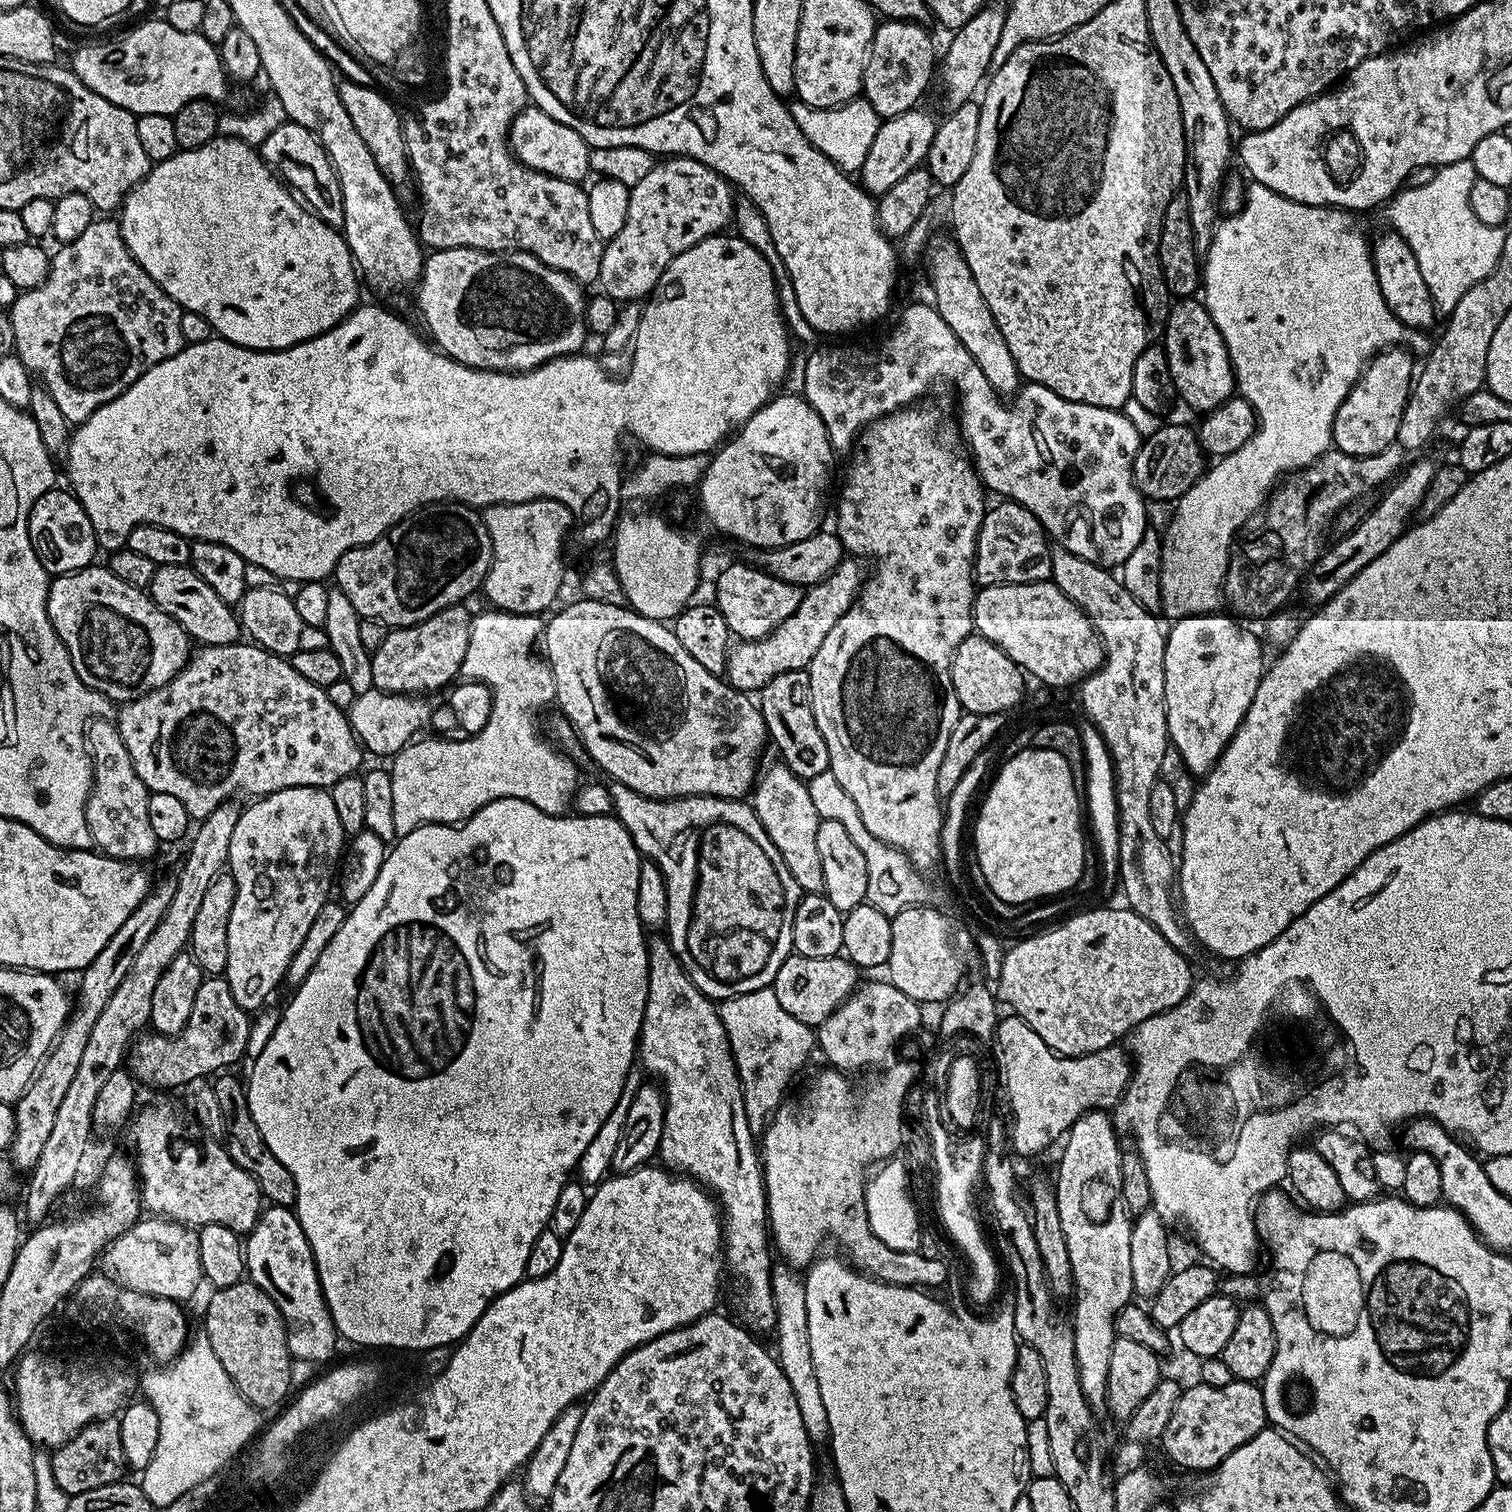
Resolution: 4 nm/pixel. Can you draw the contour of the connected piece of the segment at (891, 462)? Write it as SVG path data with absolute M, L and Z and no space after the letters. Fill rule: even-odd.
M917 402L907 408L900 408L896 412L892 412L888 416L884 416L880 420L875 420L872 424L866 425L863 432L856 437L856 443L850 453L852 461L848 464L848 473L844 476L844 485L840 488L840 501L836 504L836 525L834 531L836 537L840 539L840 544L844 548L845 553L852 558L863 558L865 561L876 560L876 569L871 569L870 575L865 579L864 585L860 587L860 592L856 596L855 602L850 606L850 610L846 610L846 614L842 614L842 618L838 618L837 624L832 627L830 634L826 634L822 646L818 646L818 654L814 654L814 658L807 666L808 677L810 678L810 702L814 710L814 722L818 722L818 730L822 730L822 738L826 738L826 746L830 750L830 762L828 763L828 771L834 774L834 778L838 778L838 783L842 786L842 790L846 790L846 794L850 794L850 798L854 801L854 806L858 806L858 814L862 814L862 823L865 824L866 830L870 830L870 834L874 834L874 838L882 838L882 842L886 842L890 846L894 846L899 852L905 852L912 863L921 870L929 870L941 863L940 854L940 831L944 825L944 808L942 807L942 798L938 794L936 787L938 786L938 766L942 766L942 754L946 754L946 742L950 742L950 730L954 730L954 726L958 722L958 718L962 715L962 709L958 702L958 694L954 694L954 682L952 681L952 659L954 658L954 650L958 650L958 646L967 636L973 635L974 625L972 623L972 607L976 601L976 593L978 585L976 582L976 543L978 542L978 530L984 521L984 513L986 511L986 503L984 504L984 496L986 497L986 489L979 474L976 472L976 466L972 462L971 455L958 431L957 425L950 417L944 413L944 408L940 404L924 404L928 402Z

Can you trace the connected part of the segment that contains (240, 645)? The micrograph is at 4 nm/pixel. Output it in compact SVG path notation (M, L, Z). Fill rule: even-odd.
M237 642L226 646L214 646L213 644L201 647L200 653L193 655L184 668L170 682L150 694L140 696L136 700L127 701L119 709L118 727L122 734L122 742L126 742L126 750L130 750L130 762L134 762L134 770L138 770L138 778L148 787L149 793L171 794L182 801L182 806L192 816L193 821L205 820L211 812L218 810L220 804L239 797L239 792L245 792L248 798L269 796L283 788L323 788L331 790L338 778L357 775L361 771L360 763L363 762L365 753L362 745L352 732L345 709L334 706L330 702L325 689L314 686L314 682L302 678L298 670L294 670L291 659L276 656L273 652L267 652L255 642ZM252 760L264 760L264 768L248 768Z

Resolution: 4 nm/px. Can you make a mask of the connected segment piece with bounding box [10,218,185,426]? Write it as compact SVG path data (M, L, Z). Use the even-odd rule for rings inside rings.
M93 218L90 226L86 226L86 230L82 230L82 234L78 234L78 238L74 238L69 244L60 244L57 249L57 252L51 253L48 276L37 288L23 289L17 295L16 301L13 302L10 309L10 315L14 328L15 355L19 356L29 373L47 390L50 398L54 398L54 406L58 406L58 410L62 410L62 418L66 418L69 425L75 426L86 418L90 418L90 414L94 414L96 408L101 408L106 402L121 396L143 372L150 370L150 366L180 352L185 345L182 338L182 322L180 321L182 309L174 302L174 298L170 298L170 294L166 294L162 290L162 286L158 286L158 282L154 282L154 278L150 278L150 274L146 274L146 270L142 270L142 266L138 266L138 262L132 257L122 238L119 223L115 219Z

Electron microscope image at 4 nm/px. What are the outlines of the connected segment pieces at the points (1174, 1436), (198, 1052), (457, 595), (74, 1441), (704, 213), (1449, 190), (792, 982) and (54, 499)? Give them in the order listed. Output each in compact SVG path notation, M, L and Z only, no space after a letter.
M1232 1379L1225 1388L1193 1384L1193 1388L1181 1391L1180 1404L1166 1425L1162 1445L1178 1467L1208 1474L1223 1462L1226 1454L1234 1454L1242 1442L1250 1442L1268 1424L1264 1389L1251 1380Z
M208 976L202 986L198 986L194 1010L190 1010L190 1018L182 1031L177 1036L141 1035L127 1053L126 1068L141 1085L180 1090L192 1078L211 1077L221 1070L231 1069L228 1067L238 1063L240 1059L245 1059L251 1033L249 1013L238 1006L238 1002L234 1002L234 994L230 994L227 980L220 976Z
M441 502L439 504L427 504L425 508L417 508L415 512L411 512L402 522L398 522L384 536L379 536L374 542L369 544L360 544L356 548L346 550L346 554L342 554L342 558L338 558L338 566L334 573L334 581L340 587L342 595L348 599L348 604L357 612L357 617L366 620L377 620L386 625L387 628L405 628L406 626L414 626L418 622L422 622L426 618L430 618L434 614L438 614L442 610L446 610L452 604L464 604L467 596L472 596L475 592L481 591L484 580L488 576L488 571L492 565L492 543L490 542L490 534L486 530L486 522L483 515L477 509L472 508L468 504L457 504L455 502Z
M116 1418L95 1420L80 1432L74 1433L51 1455L55 1481L68 1497L86 1494L86 1490L98 1490L98 1486L116 1484L126 1476L120 1421Z
M674 156L653 163L650 174L630 189L630 210L626 210L626 223L616 237L607 241L602 254L602 270L598 281L603 295L617 302L640 302L656 288L658 278L682 250L690 250L698 242L723 233L733 223L734 188L710 166L689 156Z
M1471 159L1459 160L1453 164L1437 167L1434 178L1424 186L1405 187L1396 193L1386 205L1391 231L1396 232L1414 250L1414 258L1418 258L1418 270L1422 270L1422 278L1426 278L1426 286L1430 290L1432 300L1441 313L1447 314L1458 306L1458 298L1474 286L1474 282L1482 282L1490 270L1498 262L1504 245L1504 228L1486 226L1486 222L1478 222L1474 210L1470 210L1470 186L1477 180L1476 171Z
M795 954L788 956L778 970L770 987L778 994L778 1002L782 1002L782 1010L794 1014L798 1022L806 1022L818 1026L838 1010L838 1006L851 992L858 987L858 969L851 960L843 955L830 958L806 958Z
M57 486L49 488L30 510L28 533L34 554L38 554L38 562L53 577L64 576L67 572L77 572L89 567L98 553L94 526L86 514L84 507L76 501L71 491Z

